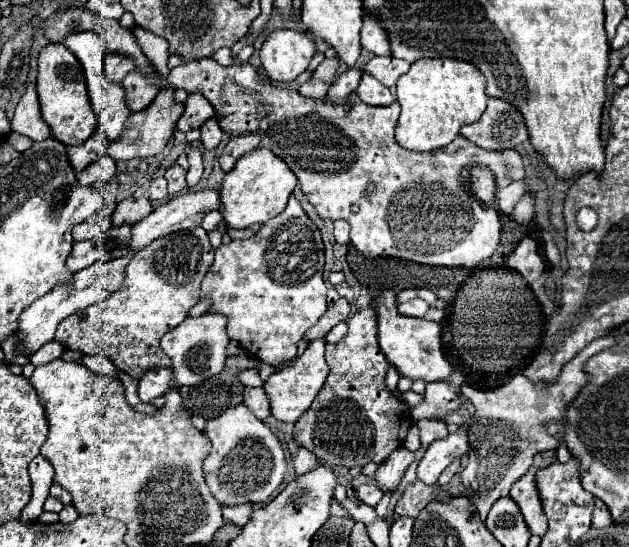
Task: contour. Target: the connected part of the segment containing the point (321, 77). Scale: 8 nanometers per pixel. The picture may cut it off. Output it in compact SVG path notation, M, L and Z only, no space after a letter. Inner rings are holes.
M335 57L335 59L325 59L325 61L313 71L311 79L315 79L315 81L325 81L325 83L331 85L331 83L335 81L337 71L339 71L339 61L337 61L337 57Z

